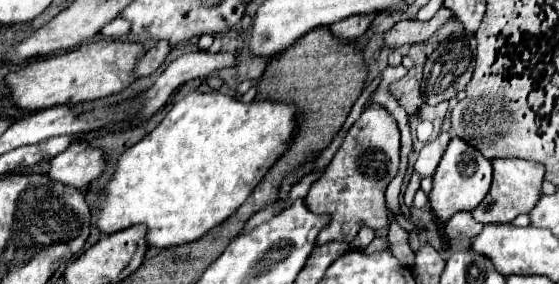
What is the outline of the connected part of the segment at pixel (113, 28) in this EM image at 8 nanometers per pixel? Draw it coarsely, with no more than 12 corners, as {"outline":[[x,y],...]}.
{"outline":[[113,19],[99,31],[105,39],[121,39],[129,33],[125,19]]}

